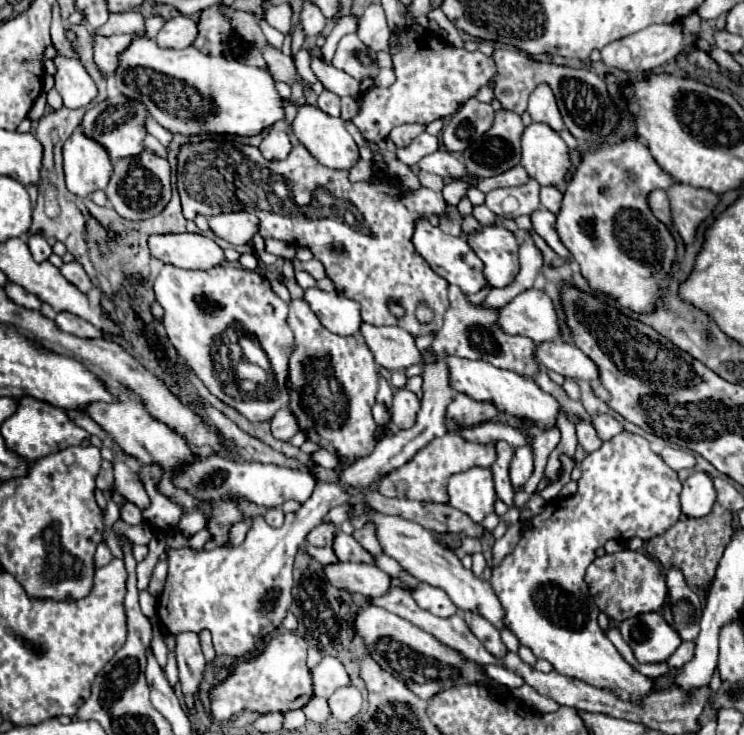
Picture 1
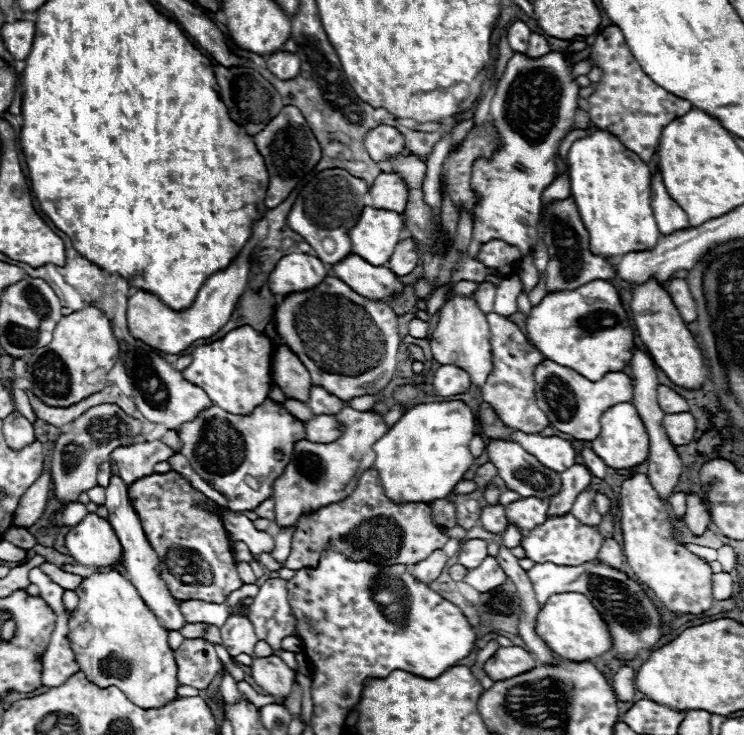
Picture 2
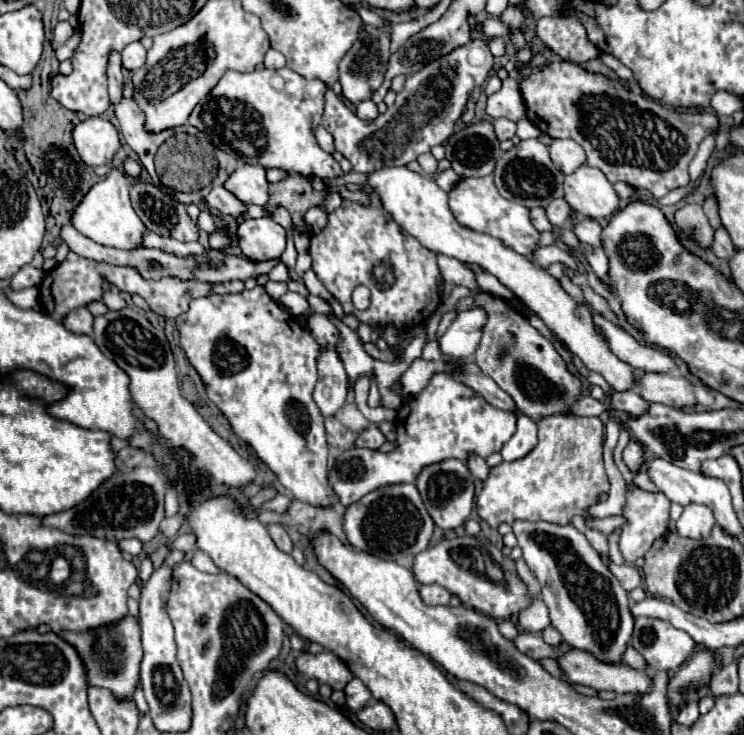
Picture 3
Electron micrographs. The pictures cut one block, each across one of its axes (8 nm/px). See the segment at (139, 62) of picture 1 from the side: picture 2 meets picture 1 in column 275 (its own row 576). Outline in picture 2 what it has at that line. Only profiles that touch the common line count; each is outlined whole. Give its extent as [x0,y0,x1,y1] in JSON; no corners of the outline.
[68,572,176,708]

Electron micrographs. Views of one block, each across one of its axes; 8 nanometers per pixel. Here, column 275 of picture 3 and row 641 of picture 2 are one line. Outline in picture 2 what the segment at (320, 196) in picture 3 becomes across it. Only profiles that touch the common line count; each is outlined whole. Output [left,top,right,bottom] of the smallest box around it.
[174,638,222,690]

